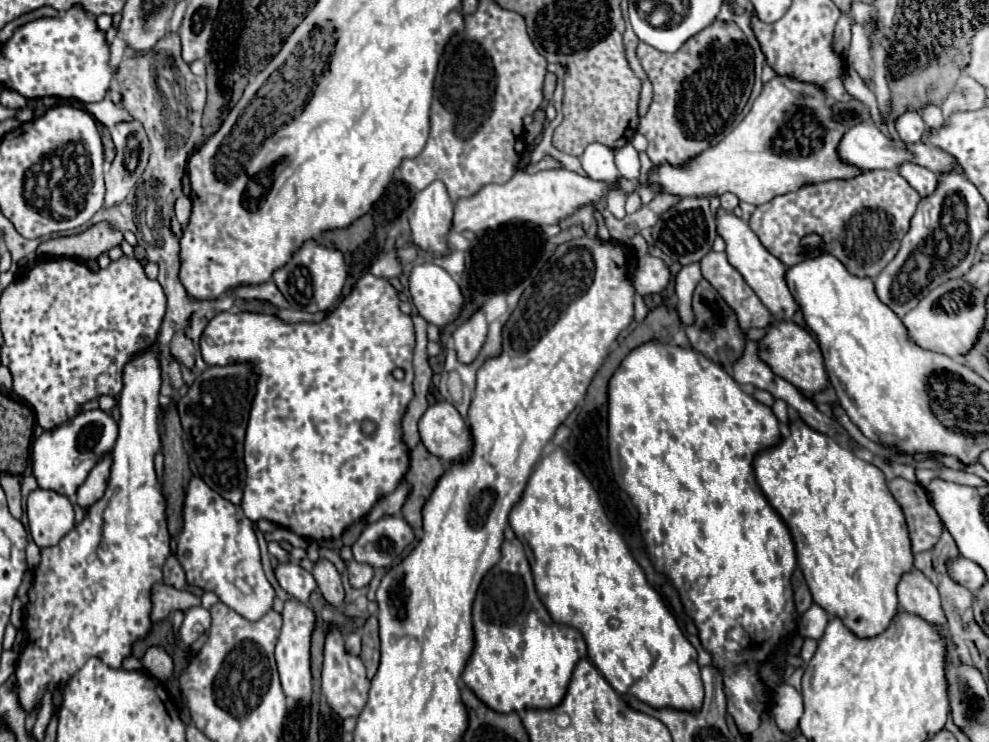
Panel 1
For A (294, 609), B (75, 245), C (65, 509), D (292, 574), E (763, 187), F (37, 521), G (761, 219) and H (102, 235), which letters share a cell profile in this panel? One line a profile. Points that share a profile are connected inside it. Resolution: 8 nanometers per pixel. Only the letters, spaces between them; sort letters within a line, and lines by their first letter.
A
B H
C F
D
E
G

